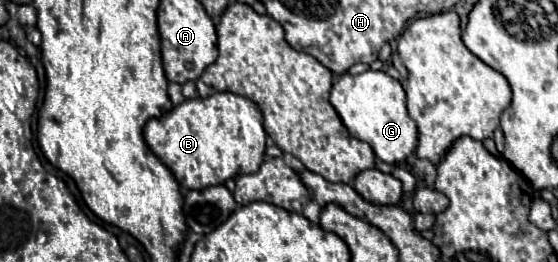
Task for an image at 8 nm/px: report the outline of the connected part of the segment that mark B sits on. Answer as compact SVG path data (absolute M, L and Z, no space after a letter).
M235 93L185 99L165 117L149 119L143 129L149 149L171 169L181 187L205 189L243 173L257 173L265 157L265 127L259 107Z

